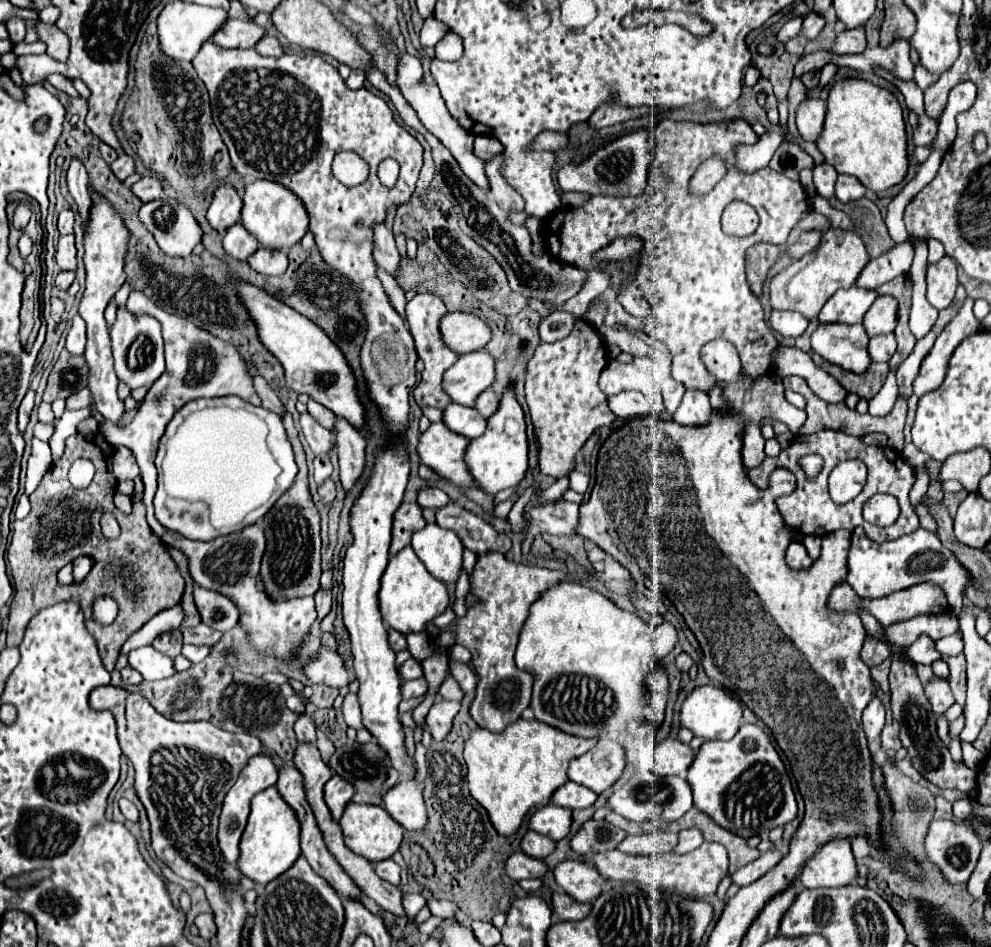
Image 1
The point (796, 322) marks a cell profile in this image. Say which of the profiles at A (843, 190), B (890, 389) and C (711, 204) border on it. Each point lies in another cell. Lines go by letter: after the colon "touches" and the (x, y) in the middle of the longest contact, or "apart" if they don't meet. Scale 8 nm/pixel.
A: apart
B: apart
C: touches (771, 327)

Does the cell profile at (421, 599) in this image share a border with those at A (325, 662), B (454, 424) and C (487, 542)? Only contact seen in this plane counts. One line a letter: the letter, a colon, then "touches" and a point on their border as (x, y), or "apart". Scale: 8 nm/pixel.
A: apart
B: apart
C: apart

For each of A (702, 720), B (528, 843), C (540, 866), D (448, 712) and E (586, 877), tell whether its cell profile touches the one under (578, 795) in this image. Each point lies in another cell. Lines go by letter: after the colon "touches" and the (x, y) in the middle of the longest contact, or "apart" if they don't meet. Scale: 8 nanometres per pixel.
A: apart
B: apart
C: apart
D: apart
E: apart

